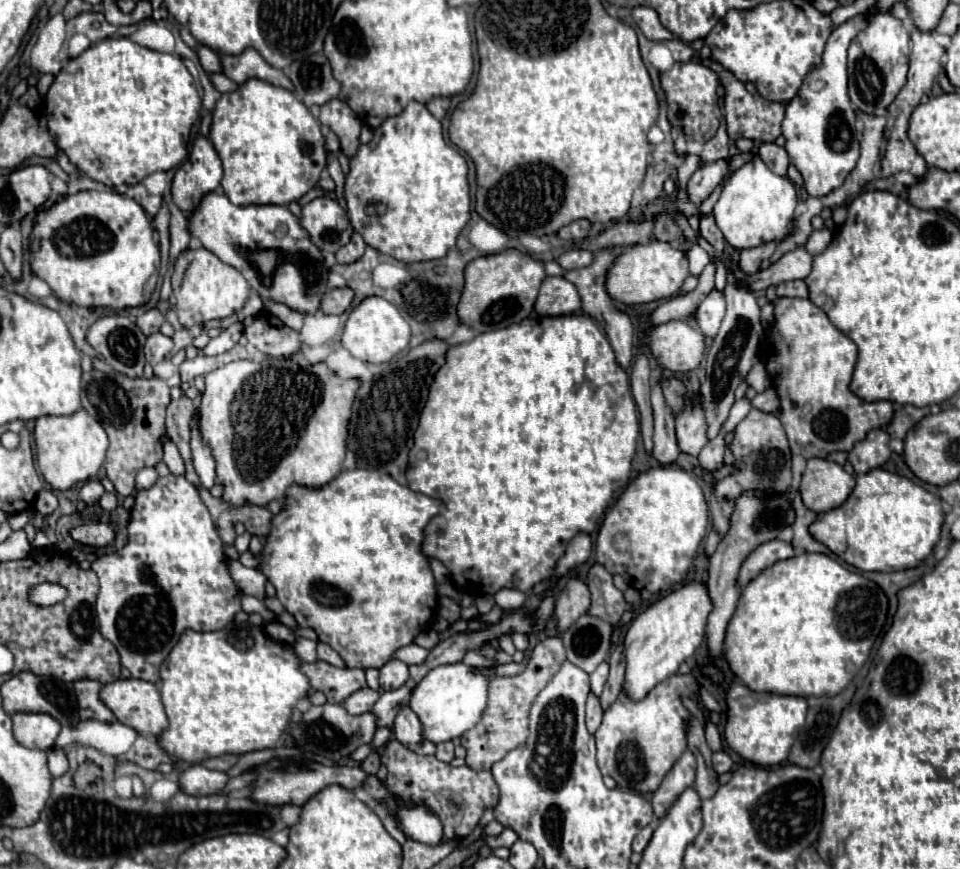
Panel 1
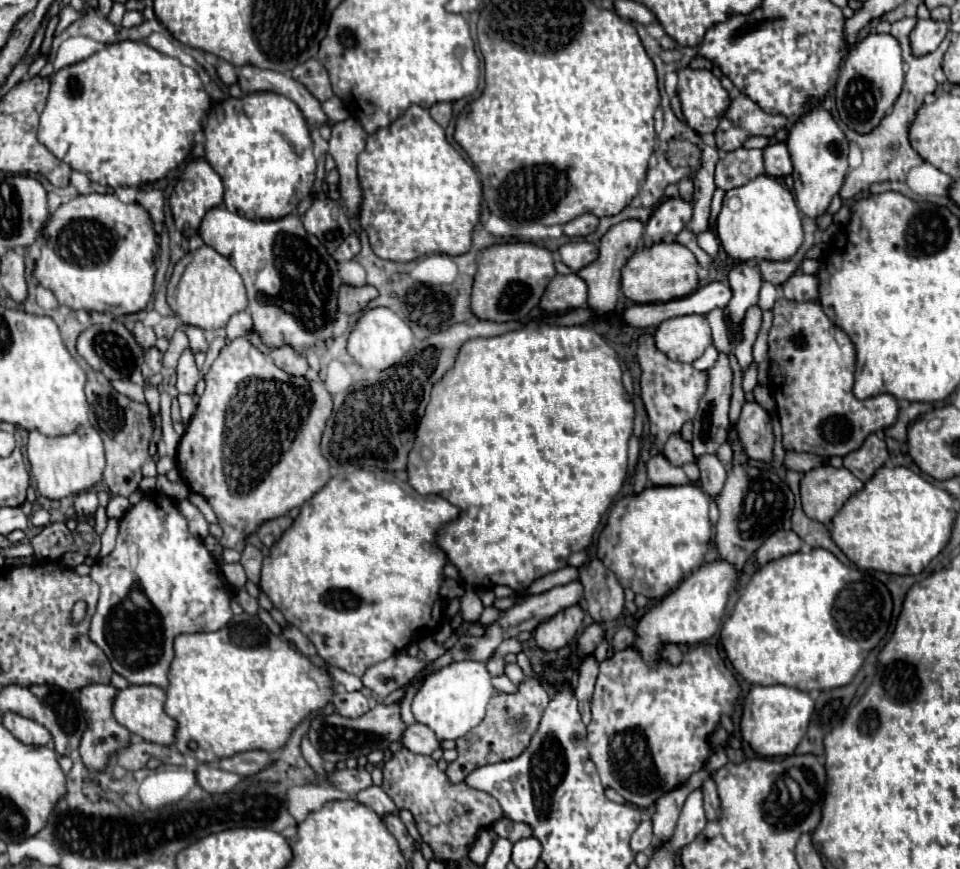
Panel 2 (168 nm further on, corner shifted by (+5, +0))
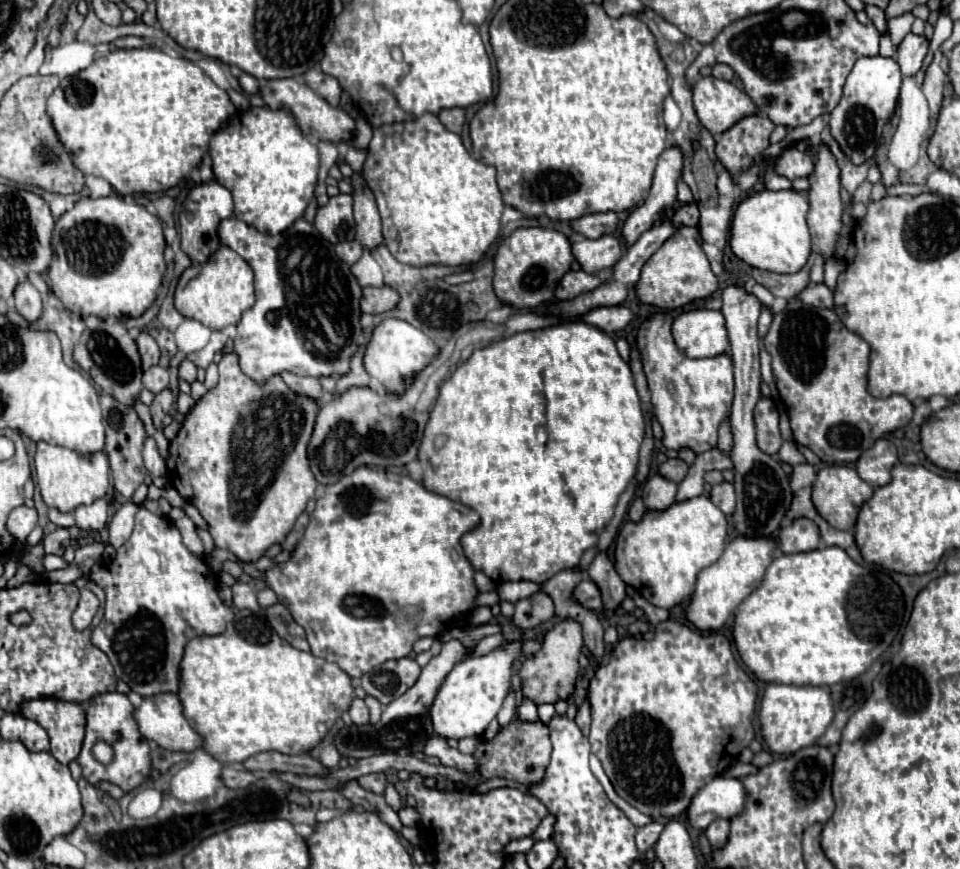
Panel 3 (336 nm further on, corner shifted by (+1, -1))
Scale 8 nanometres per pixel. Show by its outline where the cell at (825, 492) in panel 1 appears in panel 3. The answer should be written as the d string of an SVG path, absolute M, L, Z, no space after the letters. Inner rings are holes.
M830 465L818 471L814 487L812 487L812 503L818 509L818 513L834 527L834 529L842 529L842 531L850 531L854 527L856 515L862 507L862 503L866 499L870 499L870 495L874 493L874 489L862 481L856 473L856 469L848 467L848 465Z

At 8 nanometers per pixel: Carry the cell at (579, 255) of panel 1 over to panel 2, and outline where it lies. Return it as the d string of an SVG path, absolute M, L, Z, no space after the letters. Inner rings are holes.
M586 240L580 242L568 242L564 246L560 246L560 258L566 266L570 266L572 272L582 270L584 266L588 266L590 262L594 262L598 258L598 246Z

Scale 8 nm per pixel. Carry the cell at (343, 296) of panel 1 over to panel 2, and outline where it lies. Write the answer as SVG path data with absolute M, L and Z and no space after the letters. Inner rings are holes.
M342 286L340 288L340 296L338 296L338 308L340 312L346 312L346 314L356 314L356 312L362 312L370 300L378 298L378 290L374 286L360 286L360 288L354 288L354 286Z

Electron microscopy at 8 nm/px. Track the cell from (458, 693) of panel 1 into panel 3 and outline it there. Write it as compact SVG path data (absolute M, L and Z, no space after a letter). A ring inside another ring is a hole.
M506 643L504 647L494 649L484 657L468 657L462 663L454 665L444 683L440 685L432 705L428 707L434 733L444 739L464 739L478 737L486 731L490 721L502 707L502 701L508 693L512 681L512 661L520 653L520 643Z

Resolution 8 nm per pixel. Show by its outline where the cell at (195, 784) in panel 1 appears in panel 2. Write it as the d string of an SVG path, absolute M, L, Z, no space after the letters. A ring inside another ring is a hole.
M200 764L196 778L198 778L198 784L212 794L230 792L242 780L242 776L238 776L234 772L220 770L218 766L212 766L212 764Z

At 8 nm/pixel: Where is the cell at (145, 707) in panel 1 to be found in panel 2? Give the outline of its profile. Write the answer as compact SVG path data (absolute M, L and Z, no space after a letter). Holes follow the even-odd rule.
M128 686L126 690L120 690L114 700L114 718L118 724L126 726L132 734L142 736L148 742L170 746L176 738L176 722L164 712L166 692L158 686Z

